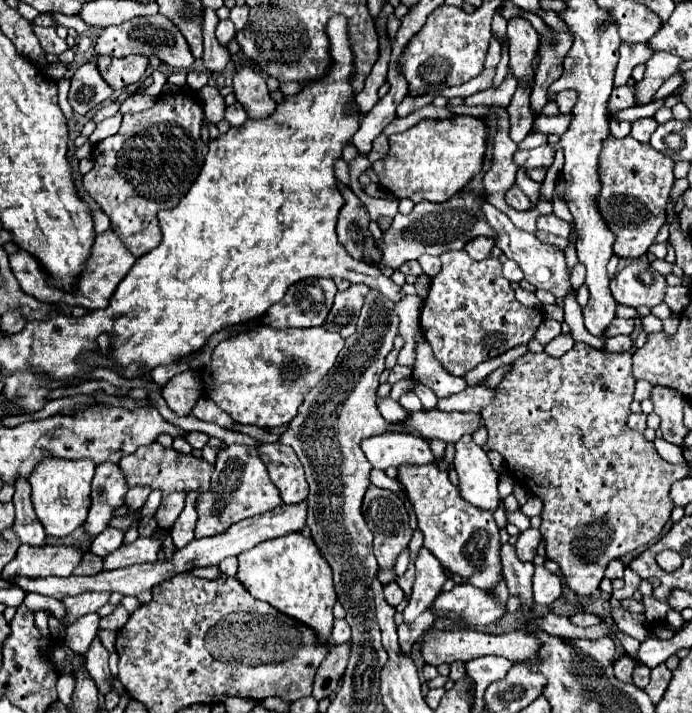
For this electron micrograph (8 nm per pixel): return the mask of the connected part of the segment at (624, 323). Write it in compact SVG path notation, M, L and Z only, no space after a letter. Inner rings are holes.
M615 318L613 326L609 326L607 332L605 332L605 338L617 336L617 334L631 334L633 328L635 328L635 322L633 322L633 320L621 320L621 318Z

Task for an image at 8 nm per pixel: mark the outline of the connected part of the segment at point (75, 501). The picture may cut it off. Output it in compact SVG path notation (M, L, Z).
M45 456L39 462L39 466L31 472L29 484L31 484L33 508L49 536L55 538L69 536L75 528L79 528L85 522L91 506L89 486L93 474L95 474L95 464L91 460L67 460L67 458L53 458L53 456Z

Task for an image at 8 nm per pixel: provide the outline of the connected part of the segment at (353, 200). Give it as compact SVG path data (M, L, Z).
M341 186L341 194L345 198L345 206L339 212L337 220L337 236L339 242L345 246L345 250L355 258L361 260L365 254L371 258L379 258L379 250L375 248L373 236L367 228L369 224L369 212L365 204L345 186Z

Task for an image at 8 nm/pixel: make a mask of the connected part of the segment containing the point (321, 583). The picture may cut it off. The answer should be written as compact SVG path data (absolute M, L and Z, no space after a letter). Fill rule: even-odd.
M291 532L287 536L265 540L249 552L243 552L239 558L237 580L249 590L249 594L257 600L269 602L281 614L299 620L307 628L311 628L317 636L319 644L327 644L333 628L333 606L337 602L337 594L333 590L331 568L319 554L315 542L301 532Z

